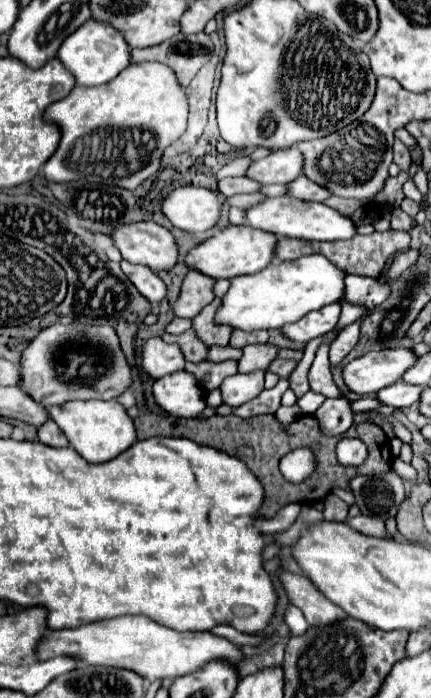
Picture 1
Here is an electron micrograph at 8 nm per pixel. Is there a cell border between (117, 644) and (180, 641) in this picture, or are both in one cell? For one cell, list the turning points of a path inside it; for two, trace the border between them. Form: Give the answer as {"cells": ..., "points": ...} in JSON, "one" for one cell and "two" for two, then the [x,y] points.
{"cells":"one","points":[[127,646]]}

